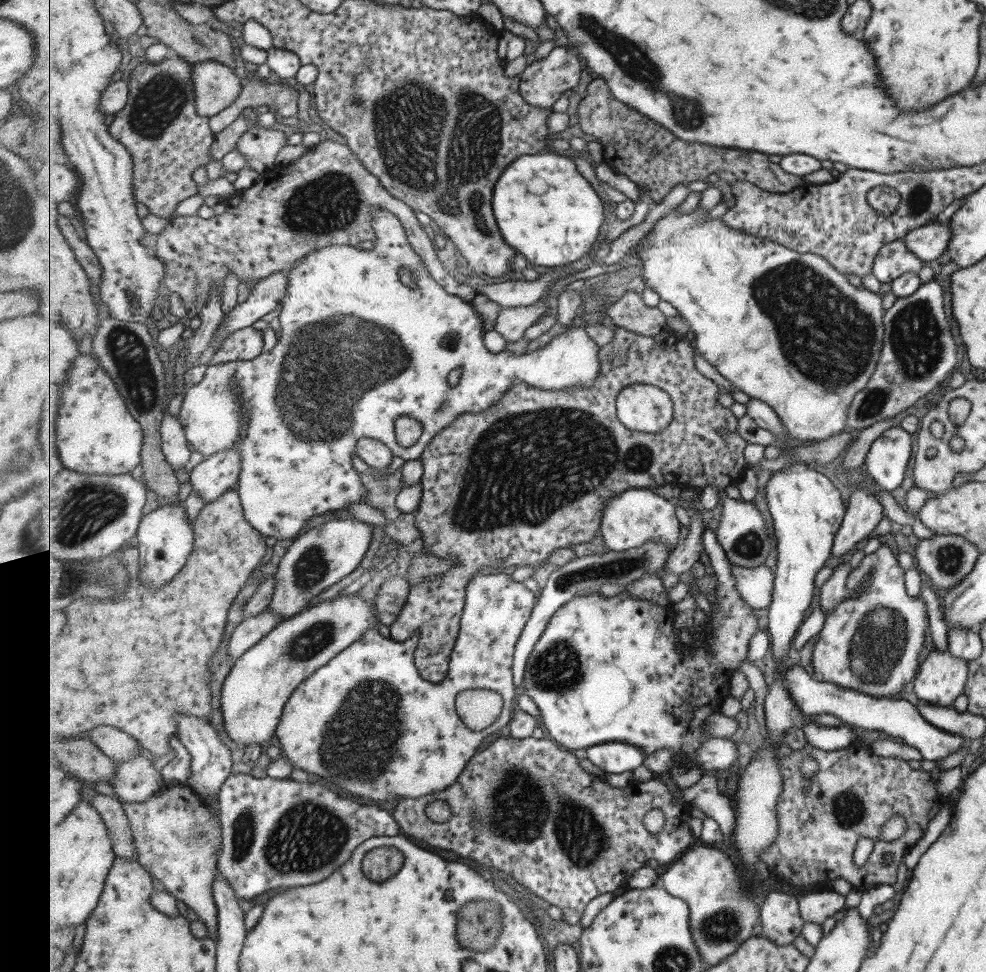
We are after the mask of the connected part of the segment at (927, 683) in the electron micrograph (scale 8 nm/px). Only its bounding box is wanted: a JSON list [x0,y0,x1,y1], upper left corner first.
[912,646,967,707]

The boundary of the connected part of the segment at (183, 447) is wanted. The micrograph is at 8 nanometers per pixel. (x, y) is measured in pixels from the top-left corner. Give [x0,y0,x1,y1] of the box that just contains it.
[160,416,192,470]

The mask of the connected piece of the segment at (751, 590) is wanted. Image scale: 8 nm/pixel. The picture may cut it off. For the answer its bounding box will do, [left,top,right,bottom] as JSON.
[733,564,776,608]

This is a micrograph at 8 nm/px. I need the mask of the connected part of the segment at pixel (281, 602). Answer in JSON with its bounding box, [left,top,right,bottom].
[270,518,375,620]

